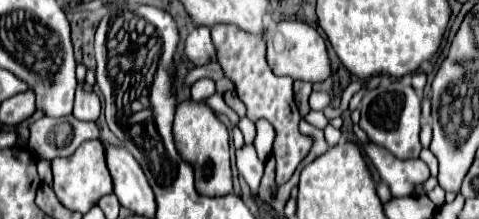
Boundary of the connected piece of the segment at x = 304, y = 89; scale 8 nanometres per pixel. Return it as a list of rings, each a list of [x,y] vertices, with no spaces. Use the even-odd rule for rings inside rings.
[[[295,81],[295,99],[297,99],[297,105],[300,112],[300,115],[307,115],[309,113],[309,93],[312,92],[311,83],[299,83]]]

